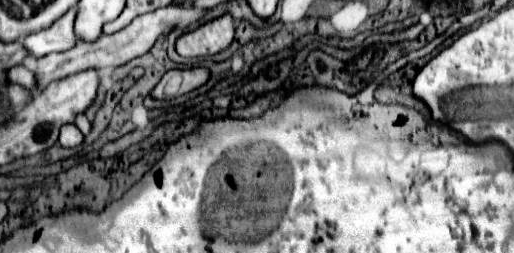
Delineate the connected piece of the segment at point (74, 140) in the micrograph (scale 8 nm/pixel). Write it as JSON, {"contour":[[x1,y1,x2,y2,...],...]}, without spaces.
{"contour":[[74,124,62,126,60,138,58,138,58,144,60,144,62,148,76,148,76,146,80,146,82,142,84,142,84,136,82,136,82,132,80,132]]}

